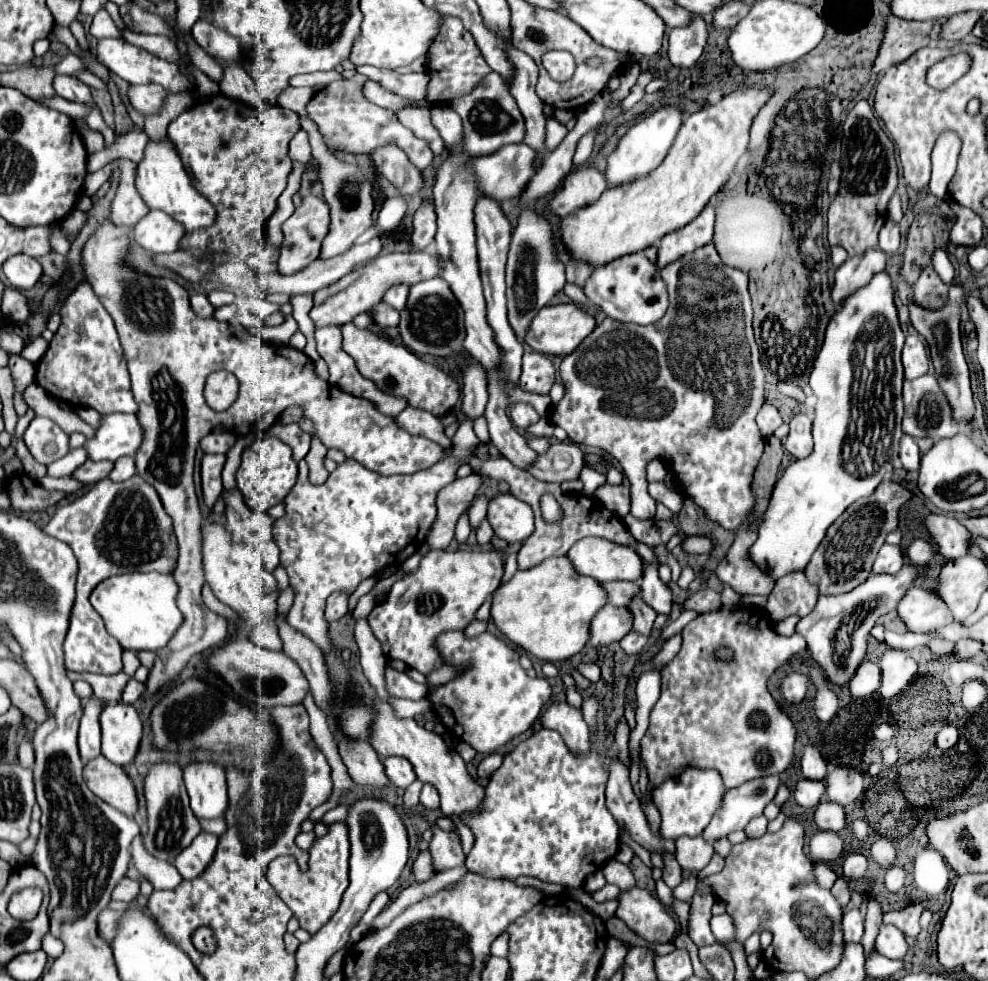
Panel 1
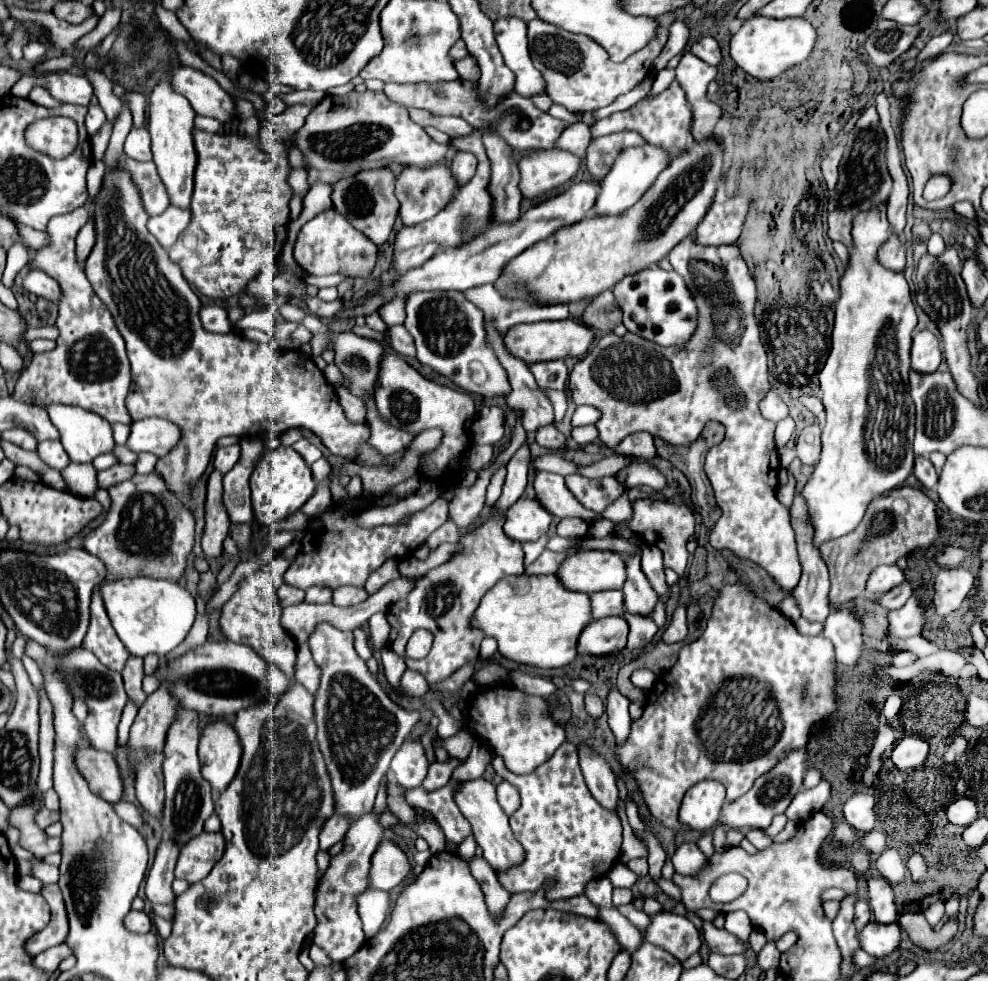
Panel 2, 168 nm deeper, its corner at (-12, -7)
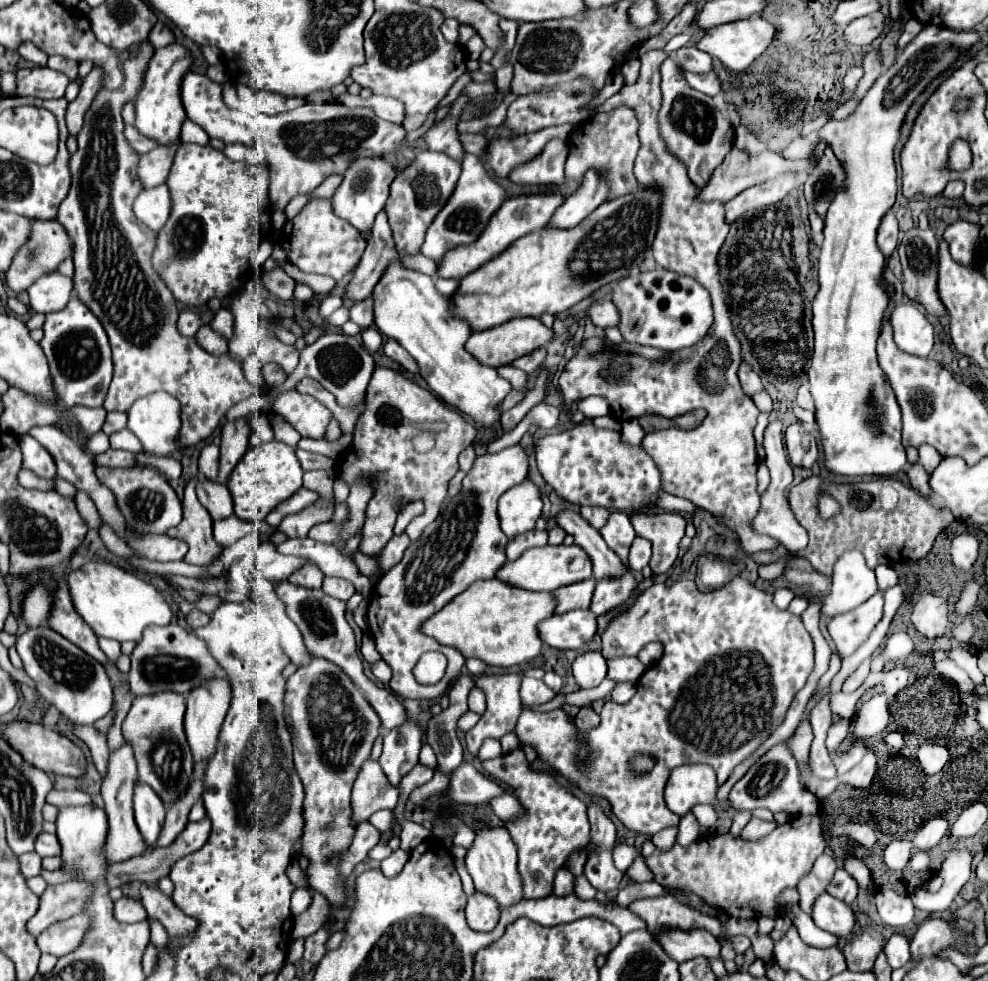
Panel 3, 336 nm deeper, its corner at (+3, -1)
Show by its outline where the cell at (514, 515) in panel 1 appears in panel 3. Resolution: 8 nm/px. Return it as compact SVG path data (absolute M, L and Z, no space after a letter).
M525 479L517 487L511 487L499 499L499 521L503 533L513 539L531 531L541 517L541 509L541 493L533 481Z

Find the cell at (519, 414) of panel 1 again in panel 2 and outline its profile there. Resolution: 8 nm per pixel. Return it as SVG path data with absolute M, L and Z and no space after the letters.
M554 425L540 427L538 433L536 433L536 441L538 441L540 447L554 449L554 451L558 451L558 453L562 453L562 449L568 447L568 439L566 439Z

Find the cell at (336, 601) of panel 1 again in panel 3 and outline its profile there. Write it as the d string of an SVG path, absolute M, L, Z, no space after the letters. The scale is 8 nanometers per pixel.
M325 577L325 579L323 579L323 591L325 591L329 597L335 597L335 599L347 601L347 599L355 593L355 587L353 587L353 583L347 581L347 579Z

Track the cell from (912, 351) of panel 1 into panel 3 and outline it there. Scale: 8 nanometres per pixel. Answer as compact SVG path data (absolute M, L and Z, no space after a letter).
M897 305L891 313L895 345L909 355L927 357L933 347L933 327L913 305Z

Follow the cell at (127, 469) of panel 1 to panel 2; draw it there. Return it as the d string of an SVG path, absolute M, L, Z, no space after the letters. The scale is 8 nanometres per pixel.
M142 453L142 457L138 457L138 463L136 463L136 471L138 473L152 473L154 471L154 465L156 465L156 455L152 453Z

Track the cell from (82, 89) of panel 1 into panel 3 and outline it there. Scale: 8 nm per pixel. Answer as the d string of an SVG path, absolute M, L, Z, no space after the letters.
M31 67L17 71L17 95L39 99L61 99L69 85L69 77L49 67Z

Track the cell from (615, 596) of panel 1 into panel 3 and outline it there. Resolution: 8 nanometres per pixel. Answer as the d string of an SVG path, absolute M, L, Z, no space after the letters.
M595 579L589 581L579 581L573 585L567 585L565 589L557 589L555 599L557 599L557 613L567 613L575 609L589 609L591 599L595 591Z

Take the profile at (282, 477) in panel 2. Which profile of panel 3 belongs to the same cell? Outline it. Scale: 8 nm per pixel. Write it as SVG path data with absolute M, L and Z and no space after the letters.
M269 441L261 443L259 447L250 448L229 475L227 489L233 497L235 515L246 521L265 521L269 511L273 511L281 501L289 499L297 489L301 489L301 477L303 469L295 457L295 451L289 445Z

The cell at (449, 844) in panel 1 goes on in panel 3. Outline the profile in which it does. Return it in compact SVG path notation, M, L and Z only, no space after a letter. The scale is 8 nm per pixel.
M475 891L467 903L467 923L475 931L491 931L499 921L499 903L481 891Z

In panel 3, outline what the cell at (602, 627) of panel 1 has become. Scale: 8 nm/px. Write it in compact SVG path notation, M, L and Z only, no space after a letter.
M569 611L553 615L539 627L541 639L549 647L557 649L581 649L593 641L597 633L597 617L587 611Z

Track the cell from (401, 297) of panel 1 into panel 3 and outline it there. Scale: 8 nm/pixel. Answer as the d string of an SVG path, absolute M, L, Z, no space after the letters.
M367 297L365 301L357 301L351 307L351 321L355 321L361 327L373 325L373 297Z

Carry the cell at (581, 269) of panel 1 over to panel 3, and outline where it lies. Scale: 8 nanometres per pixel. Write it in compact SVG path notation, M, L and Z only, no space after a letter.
M599 301L593 303L587 309L587 317L593 321L593 325L597 327L611 327L617 325L617 309L611 301Z

